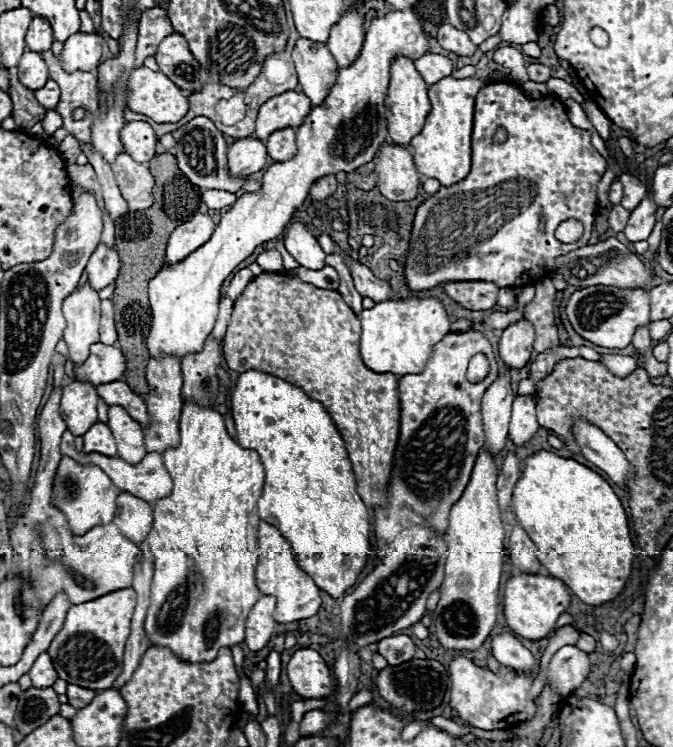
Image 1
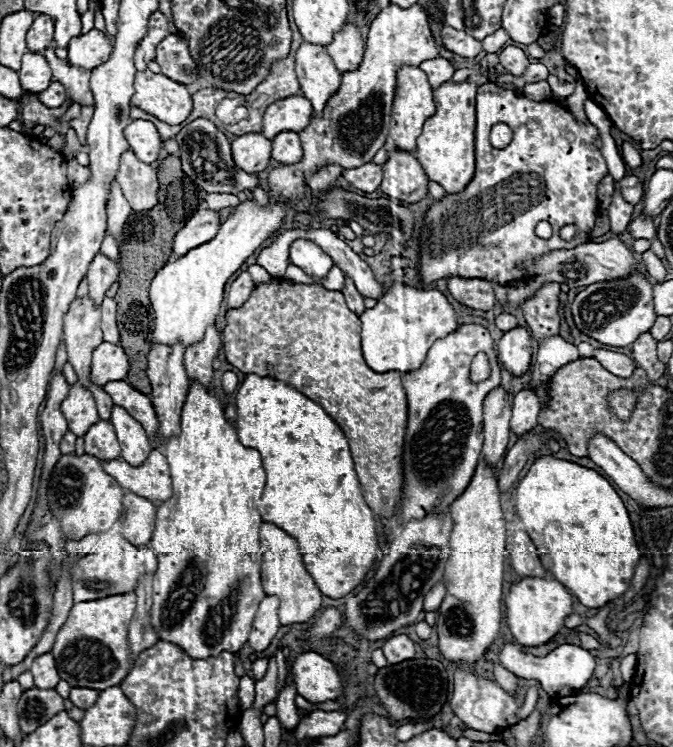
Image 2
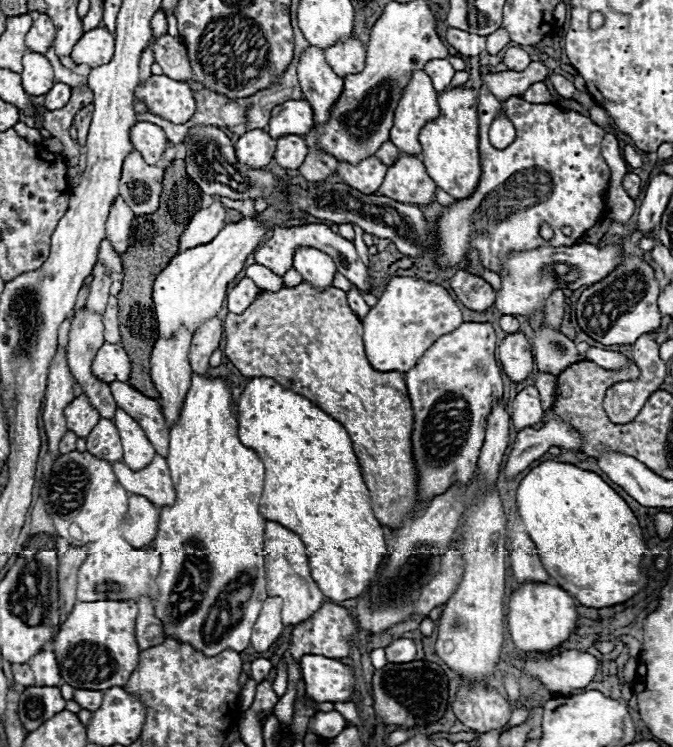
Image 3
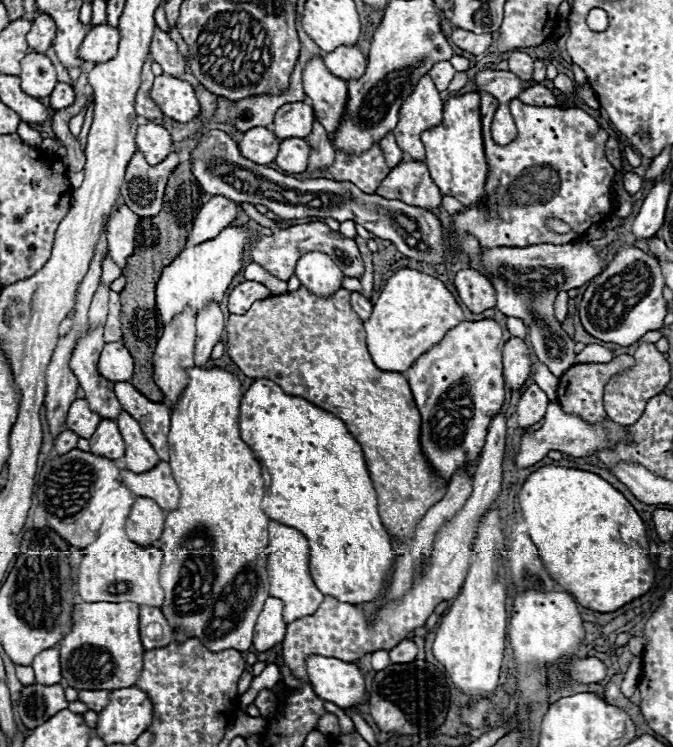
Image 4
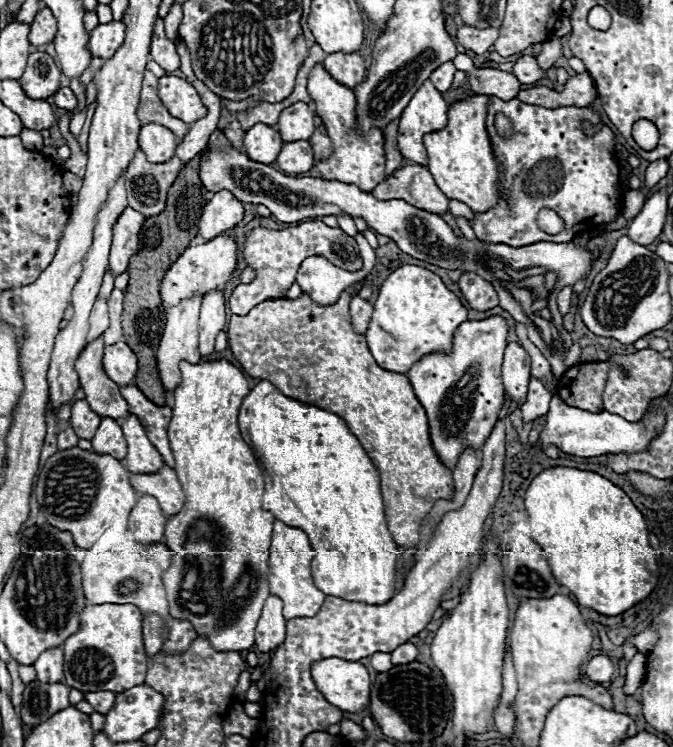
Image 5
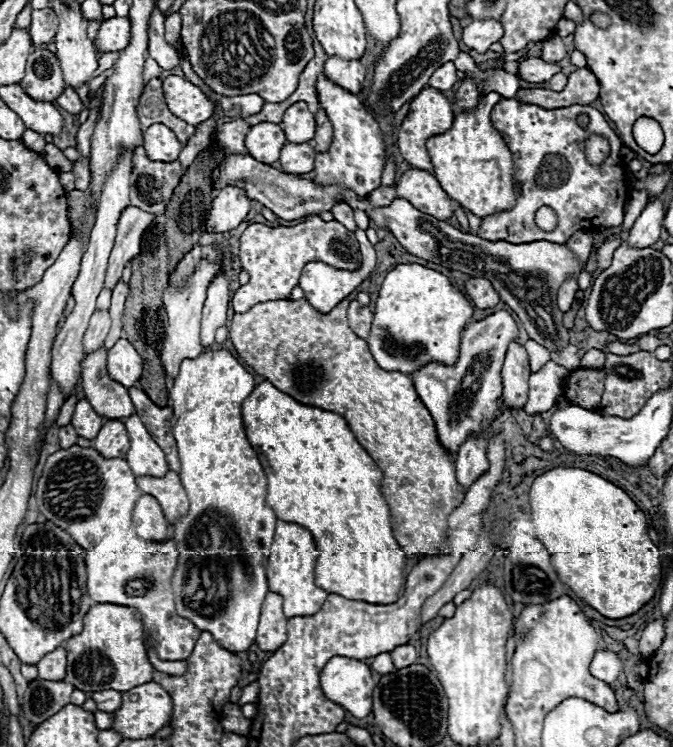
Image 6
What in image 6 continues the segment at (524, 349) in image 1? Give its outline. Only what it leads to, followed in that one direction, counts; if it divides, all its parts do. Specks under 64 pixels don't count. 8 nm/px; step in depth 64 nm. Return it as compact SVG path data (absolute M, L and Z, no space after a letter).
M512 342L506 352L506 360L502 366L502 380L504 392L500 404L504 408L524 408L528 400L528 378L530 378L530 364L524 346Z

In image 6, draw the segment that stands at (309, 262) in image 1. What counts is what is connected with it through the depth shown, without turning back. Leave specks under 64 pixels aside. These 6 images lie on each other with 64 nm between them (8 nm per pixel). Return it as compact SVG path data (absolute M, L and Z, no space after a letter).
M368 242L368 254L364 254L364 262L360 270L346 272L330 268L322 262L310 262L304 266L300 276L300 288L306 294L306 300L312 304L314 310L320 314L328 314L334 310L346 296L354 292L354 288L372 272L376 266L376 252L374 246Z

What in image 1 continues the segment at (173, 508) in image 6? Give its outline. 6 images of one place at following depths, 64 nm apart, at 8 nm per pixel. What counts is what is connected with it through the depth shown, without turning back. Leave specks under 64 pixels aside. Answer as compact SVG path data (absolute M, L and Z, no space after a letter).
M148 452L138 464L128 464L122 458L106 458L106 474L120 490L146 502L162 500L172 492L172 478L160 452Z

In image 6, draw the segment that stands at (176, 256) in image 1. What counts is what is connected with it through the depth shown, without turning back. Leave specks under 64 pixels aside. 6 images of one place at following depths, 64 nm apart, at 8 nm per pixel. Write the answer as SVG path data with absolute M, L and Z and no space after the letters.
M226 186L212 202L212 210L206 218L208 232L226 232L236 228L250 212L250 198L246 190L238 186Z

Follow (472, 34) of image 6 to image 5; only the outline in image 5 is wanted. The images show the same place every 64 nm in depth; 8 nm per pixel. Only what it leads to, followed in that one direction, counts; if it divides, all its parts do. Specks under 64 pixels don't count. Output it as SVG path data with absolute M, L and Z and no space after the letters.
M460 26L456 40L476 54L488 52L488 48L498 40L500 30L498 28L474 28L474 26Z

